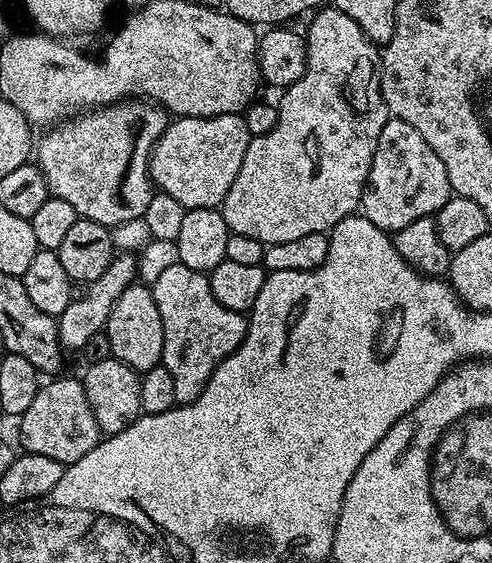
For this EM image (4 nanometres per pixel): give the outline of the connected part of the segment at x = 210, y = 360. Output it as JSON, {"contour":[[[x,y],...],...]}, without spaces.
{"contour":[[[179,263],[167,267],[150,287],[154,294],[154,302],[158,306],[158,314],[162,314],[162,338],[164,339],[162,342],[162,366],[166,370],[170,370],[177,405],[190,404],[198,398],[198,394],[202,394],[206,382],[214,374],[217,366],[244,341],[248,321],[245,313],[230,310],[226,306],[222,306],[222,302],[218,302],[218,298],[214,298],[214,290],[205,273],[190,270],[190,266],[185,264]]]}

